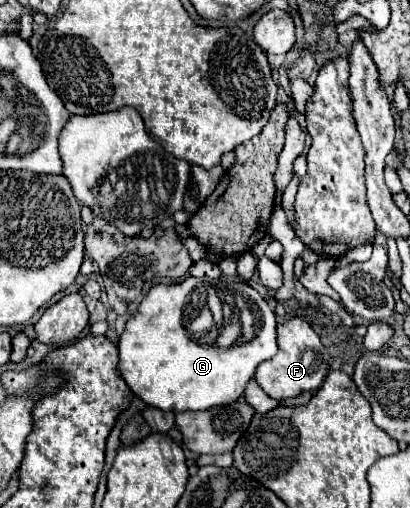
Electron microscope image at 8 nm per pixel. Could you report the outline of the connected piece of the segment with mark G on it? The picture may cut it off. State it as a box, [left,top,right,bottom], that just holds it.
[117,276,275,412]

